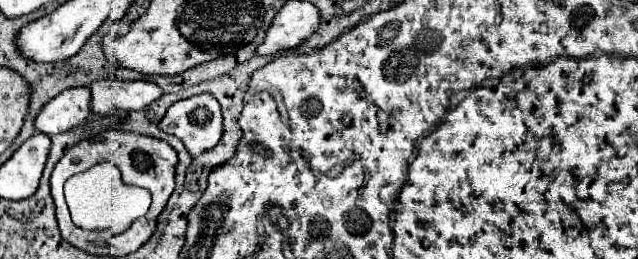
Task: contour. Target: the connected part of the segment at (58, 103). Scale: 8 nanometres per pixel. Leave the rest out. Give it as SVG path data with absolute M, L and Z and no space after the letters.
M68 88L42 108L36 118L36 128L52 136L84 124L90 116L90 88Z

